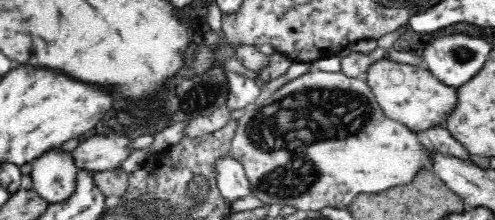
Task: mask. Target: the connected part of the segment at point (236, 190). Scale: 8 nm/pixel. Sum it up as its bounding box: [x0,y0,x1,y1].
[218,158,252,202]

